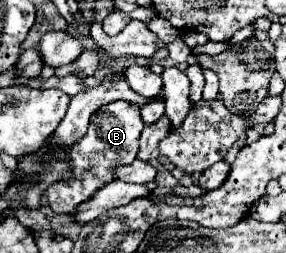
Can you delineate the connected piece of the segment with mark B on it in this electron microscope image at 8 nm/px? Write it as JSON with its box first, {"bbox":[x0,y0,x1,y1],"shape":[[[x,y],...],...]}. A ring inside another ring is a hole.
{"bbox":[45,102,143,214],"shape":[[[111,102],[99,108],[91,116],[91,124],[83,142],[75,144],[69,152],[71,176],[63,182],[55,182],[45,190],[47,202],[55,214],[75,214],[77,206],[87,202],[99,188],[115,180],[115,168],[131,164],[137,158],[139,134],[143,130],[143,120],[139,106],[129,106],[129,102]]]}

